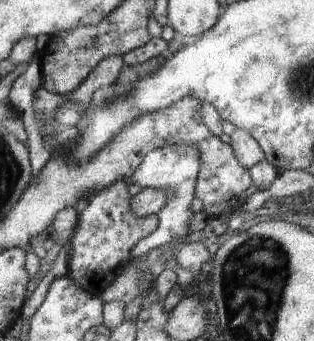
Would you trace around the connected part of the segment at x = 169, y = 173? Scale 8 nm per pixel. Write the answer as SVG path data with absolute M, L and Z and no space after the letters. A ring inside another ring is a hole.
M182 144L180 147L167 145L160 150L152 150L144 158L140 167L132 174L129 184L136 184L140 188L155 189L169 192L169 201L159 211L159 227L157 233L140 240L131 251L131 257L138 259L149 251L159 248L177 239L186 239L188 225L194 212L190 209L192 200L195 199L195 185L202 165L201 151L195 145Z

